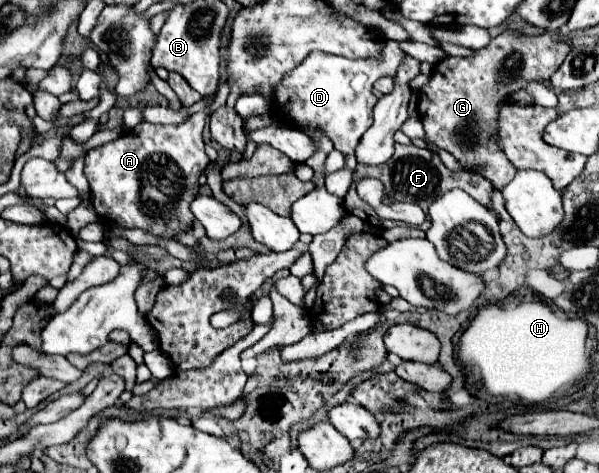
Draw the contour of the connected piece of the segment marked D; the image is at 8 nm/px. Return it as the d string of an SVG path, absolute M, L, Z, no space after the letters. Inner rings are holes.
M386 41L380 63L374 59L346 59L324 51L312 51L290 75L284 75L282 83L278 83L276 109L284 119L294 121L296 129L304 133L318 129L332 141L334 149L352 155L360 137L372 123L372 109L378 101L372 93L372 85L384 73L396 73L402 59L404 51L400 51L396 41Z

